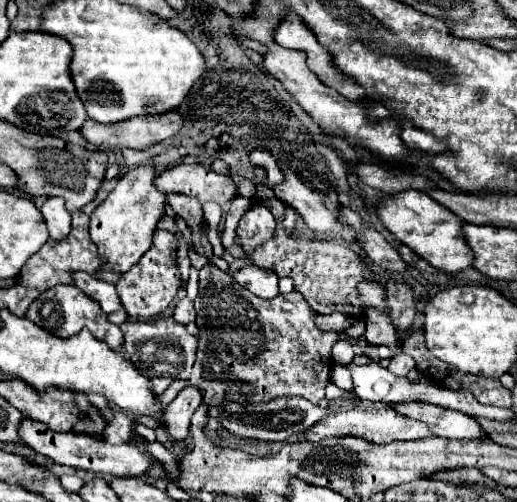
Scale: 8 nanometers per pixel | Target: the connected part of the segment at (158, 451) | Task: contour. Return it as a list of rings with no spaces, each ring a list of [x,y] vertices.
[[[169,440],[165,443],[158,441],[148,443],[149,452],[166,464],[166,470],[171,481],[175,480],[179,475],[178,469],[175,468],[175,461],[178,455],[184,454],[185,447],[184,442],[173,444]]]

